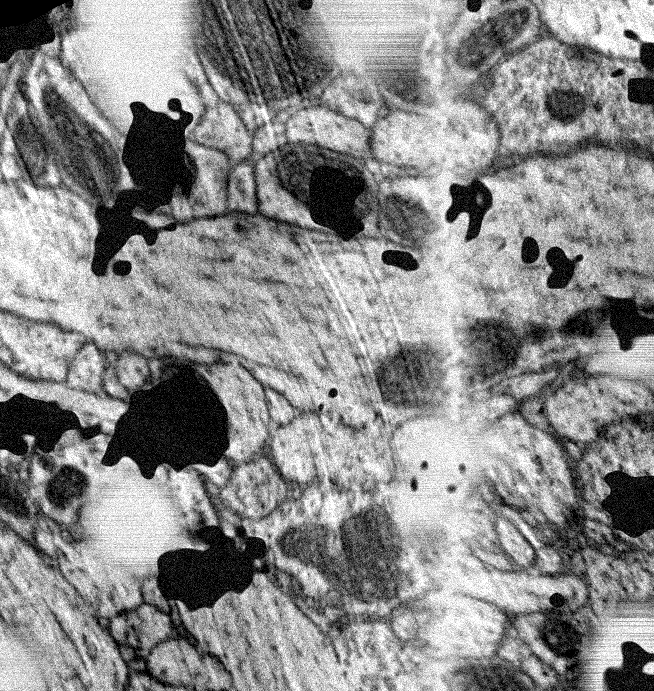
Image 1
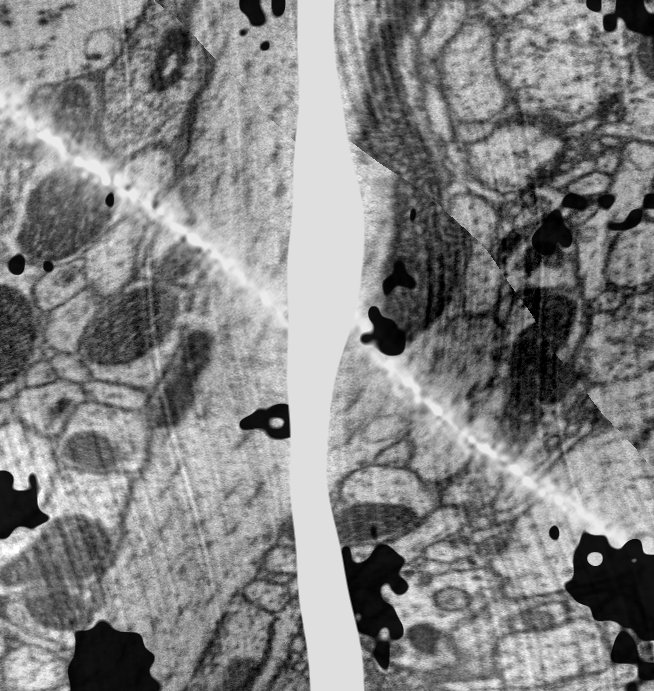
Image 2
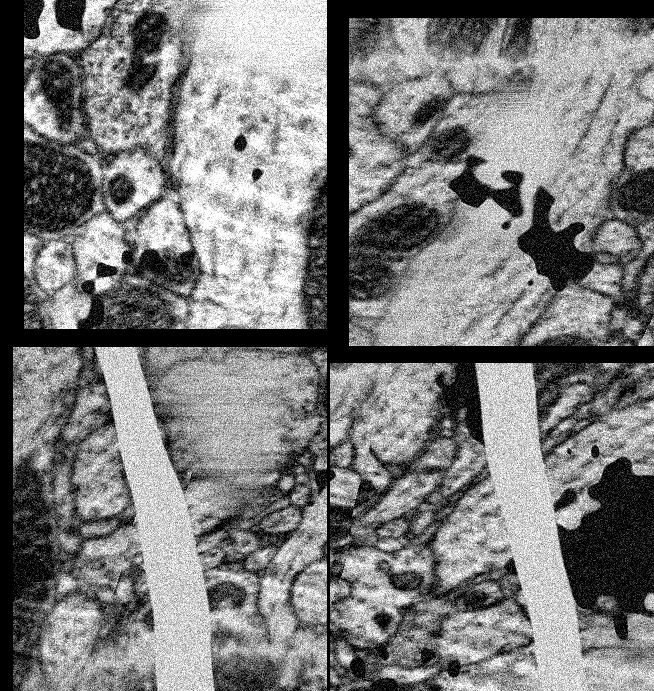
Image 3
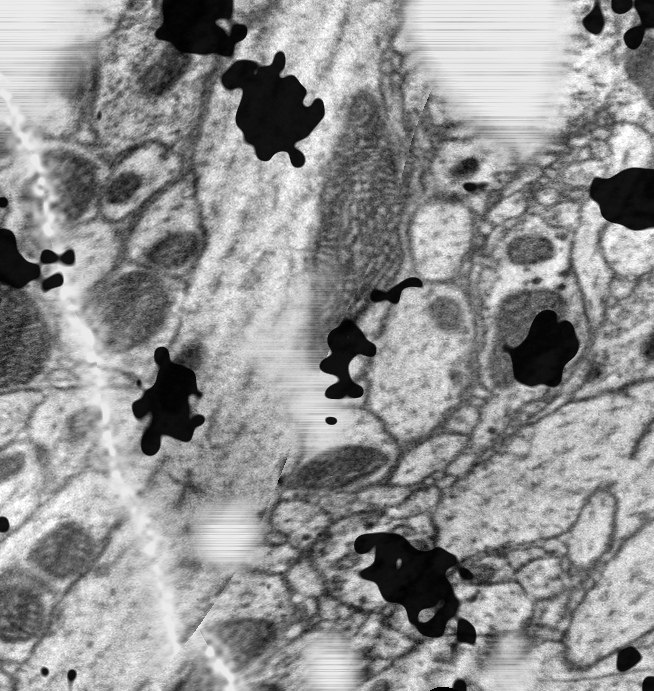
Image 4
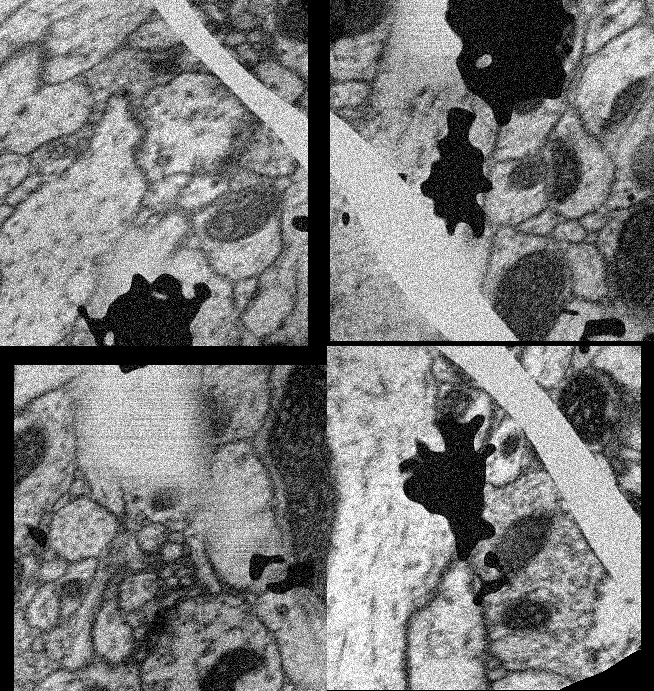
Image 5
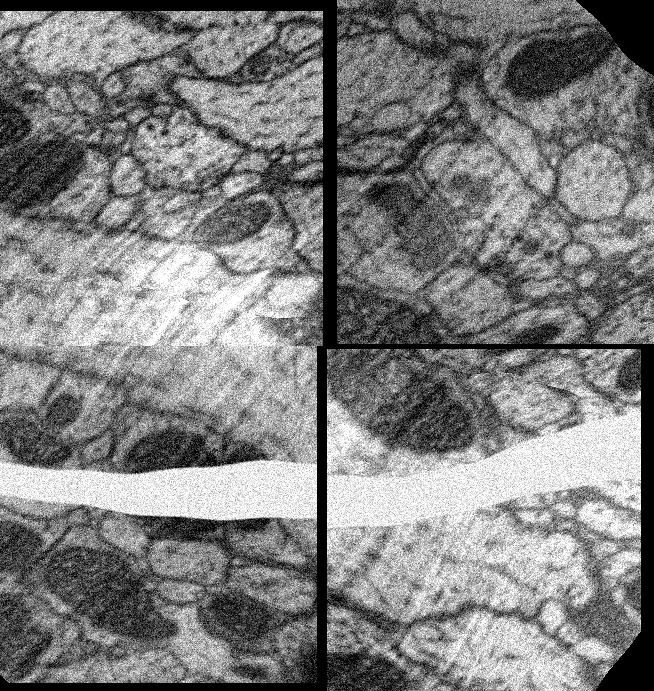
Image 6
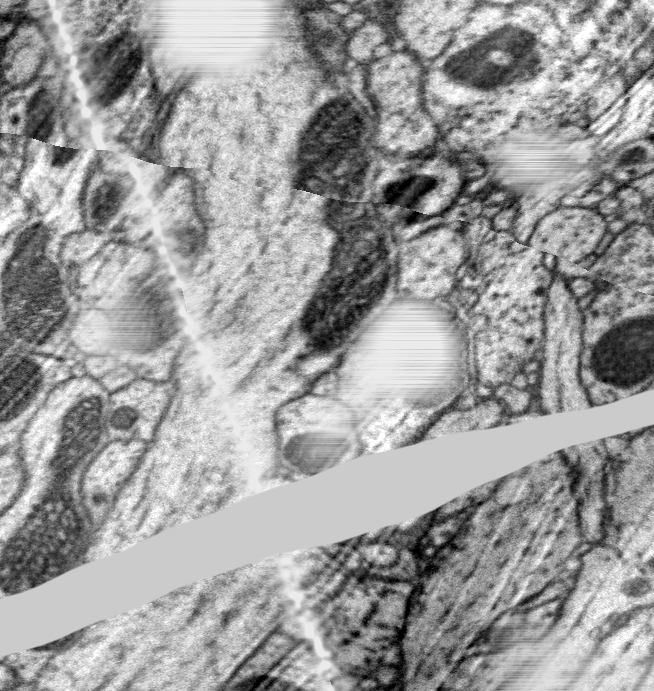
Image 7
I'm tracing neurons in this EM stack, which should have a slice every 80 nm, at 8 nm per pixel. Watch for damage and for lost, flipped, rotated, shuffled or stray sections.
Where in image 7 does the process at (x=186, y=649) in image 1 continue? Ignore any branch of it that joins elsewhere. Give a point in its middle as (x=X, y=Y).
(x=560, y=393)

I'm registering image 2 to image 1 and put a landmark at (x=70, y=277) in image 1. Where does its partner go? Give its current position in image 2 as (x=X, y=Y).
(x=180, y=598)

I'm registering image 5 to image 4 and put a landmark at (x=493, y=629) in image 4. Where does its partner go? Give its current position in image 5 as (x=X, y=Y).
(x=27, y=103)

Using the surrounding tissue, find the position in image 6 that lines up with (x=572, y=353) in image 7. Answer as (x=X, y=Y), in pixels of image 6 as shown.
(x=501, y=115)

